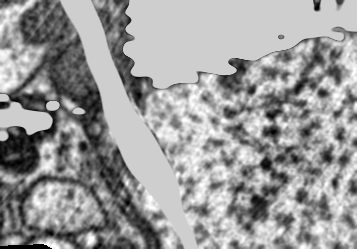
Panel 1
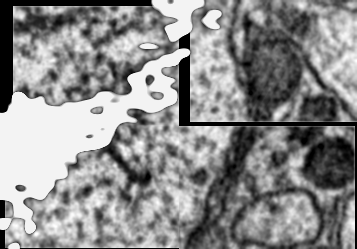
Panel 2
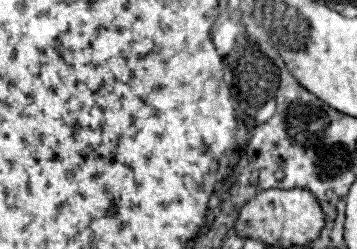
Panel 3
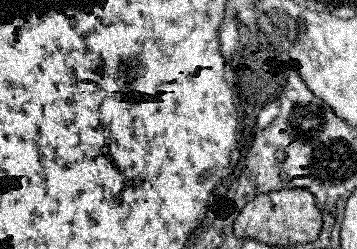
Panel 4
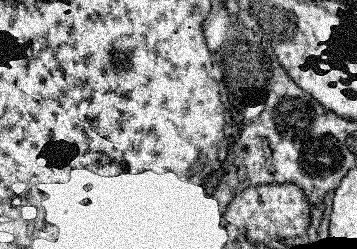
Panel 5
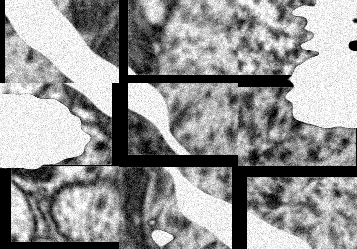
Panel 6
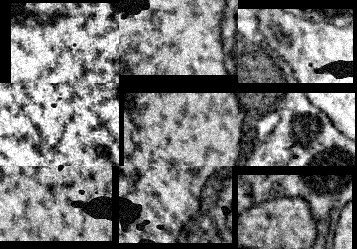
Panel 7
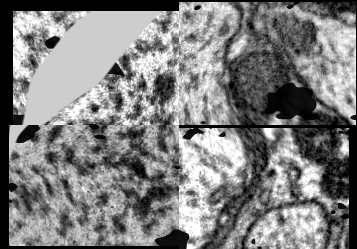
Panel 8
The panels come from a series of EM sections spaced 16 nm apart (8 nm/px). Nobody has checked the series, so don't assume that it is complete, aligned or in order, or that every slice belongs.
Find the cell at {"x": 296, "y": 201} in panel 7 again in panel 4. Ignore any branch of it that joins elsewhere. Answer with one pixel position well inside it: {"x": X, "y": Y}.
{"x": 280, "y": 219}

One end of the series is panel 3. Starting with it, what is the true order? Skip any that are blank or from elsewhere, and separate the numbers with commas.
3, 6, 1, 5, 8, 4, 2, 7

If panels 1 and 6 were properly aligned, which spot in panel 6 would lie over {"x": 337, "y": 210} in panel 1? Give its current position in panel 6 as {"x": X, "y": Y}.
{"x": 326, "y": 206}

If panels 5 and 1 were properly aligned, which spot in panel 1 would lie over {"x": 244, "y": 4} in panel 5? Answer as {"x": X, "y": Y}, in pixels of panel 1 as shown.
{"x": 113, "y": 18}

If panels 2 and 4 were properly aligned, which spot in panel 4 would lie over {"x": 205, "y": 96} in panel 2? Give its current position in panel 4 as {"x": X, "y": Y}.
{"x": 193, "y": 95}

